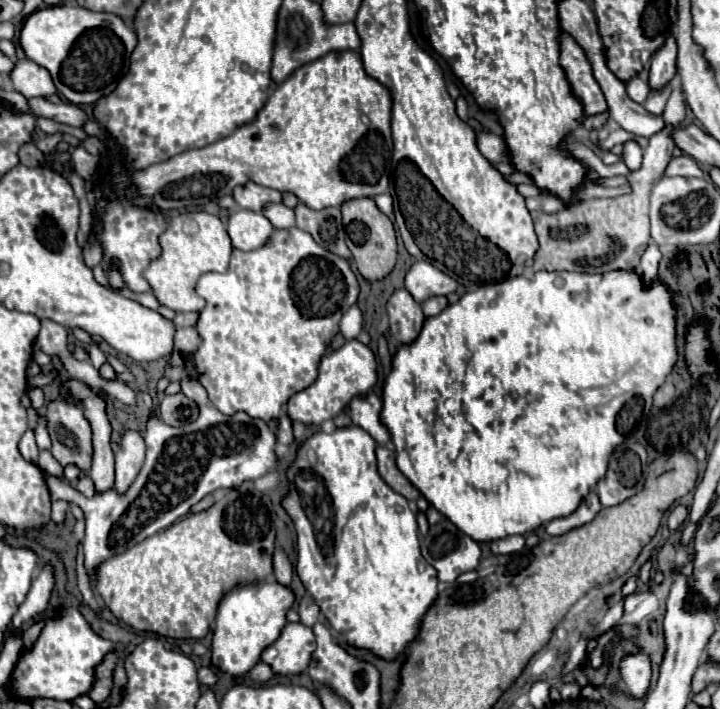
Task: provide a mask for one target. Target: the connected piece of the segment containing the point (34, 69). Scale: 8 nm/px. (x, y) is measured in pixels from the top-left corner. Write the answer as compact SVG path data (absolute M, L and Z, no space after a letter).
M19 58L15 62L13 70L9 72L9 80L11 80L13 88L17 92L21 92L25 98L33 98L33 96L49 98L55 92L49 72L43 66L35 64L33 60L27 60L27 58Z

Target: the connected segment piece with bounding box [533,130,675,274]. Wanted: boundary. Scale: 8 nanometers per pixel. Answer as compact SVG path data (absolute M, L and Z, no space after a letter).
M663 130L649 138L643 152L643 164L639 170L627 174L631 194L617 198L593 198L565 206L561 212L545 214L535 218L535 234L539 238L539 250L533 258L533 270L569 270L603 274L617 268L637 270L641 256L651 240L649 236L649 190L663 176L665 168L673 160L675 142L669 130Z

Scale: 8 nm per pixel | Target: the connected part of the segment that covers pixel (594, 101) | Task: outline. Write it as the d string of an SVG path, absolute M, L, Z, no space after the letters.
M561 32L559 64L565 70L565 76L569 78L573 96L583 104L585 114L593 116L593 114L605 112L607 110L605 94L593 76L591 62L587 58L585 50L567 32Z

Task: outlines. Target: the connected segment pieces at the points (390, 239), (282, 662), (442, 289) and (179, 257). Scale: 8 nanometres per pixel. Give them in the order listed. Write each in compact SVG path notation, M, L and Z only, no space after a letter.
M373 198L349 200L349 202L345 202L341 206L341 214L343 214L343 222L345 224L349 224L351 220L361 220L367 226L367 230L369 230L369 234L367 234L367 238L365 238L363 244L347 242L353 258L355 258L355 266L361 272L361 276L367 278L367 280L381 280L381 278L385 278L393 270L395 260L397 260L397 242L395 242L393 222L377 208L377 204L373 202Z
M287 624L281 636L263 650L261 660L273 668L279 676L301 674L309 666L309 658L315 650L315 634L311 628L299 624Z
M419 260L405 274L405 290L413 296L417 304L425 302L425 298L447 296L457 290L457 282L435 268L433 264Z
M207 212L179 214L179 216L169 218L169 228L159 236L159 242L163 248L161 256L157 260L153 260L151 266L143 272L143 278L151 284L155 298L163 306L177 310L177 312L201 312L205 308L205 300L195 292L195 284L197 284L199 276L205 272L225 272L229 268L229 256L231 256L233 246L231 246L231 238L225 230L225 224L217 216L207 214Z

